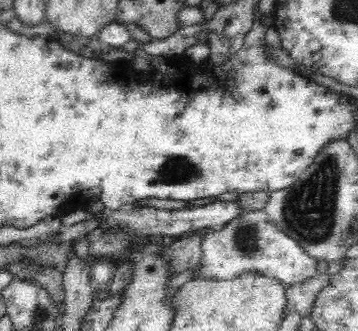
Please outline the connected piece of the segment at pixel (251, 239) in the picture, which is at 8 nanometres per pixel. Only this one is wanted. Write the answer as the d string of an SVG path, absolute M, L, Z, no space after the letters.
M264 209L252 210L243 218L231 221L220 231L206 233L203 241L203 267L195 277L209 275L212 279L234 279L242 271L255 269L266 276L279 279L286 288L303 288L311 277L322 272L320 263L295 239L278 230Z

